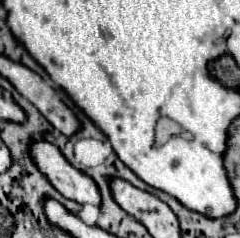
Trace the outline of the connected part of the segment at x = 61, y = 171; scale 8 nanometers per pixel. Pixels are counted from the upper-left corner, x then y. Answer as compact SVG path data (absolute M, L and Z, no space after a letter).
M35 141L31 149L31 157L39 171L51 181L51 185L67 199L73 199L81 205L91 203L101 207L101 193L97 183L85 175L83 171L75 169L59 151L57 145L49 141Z

